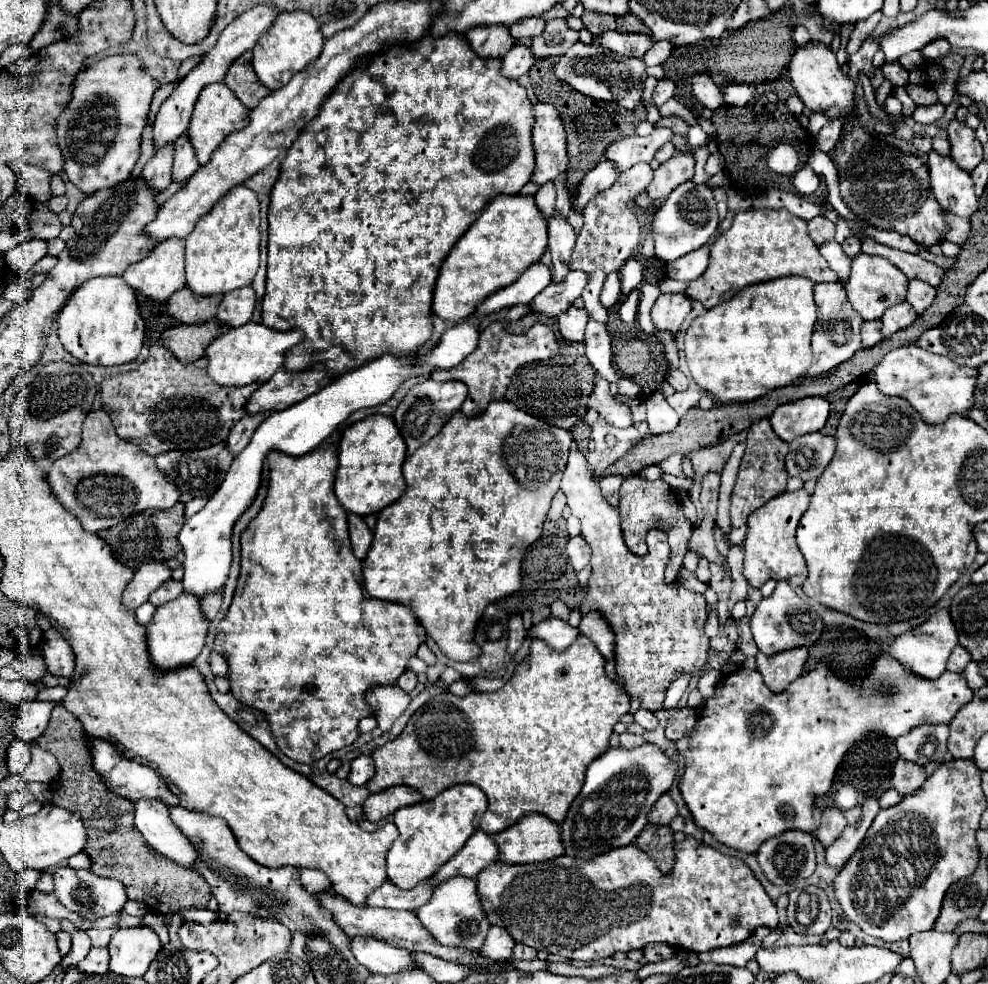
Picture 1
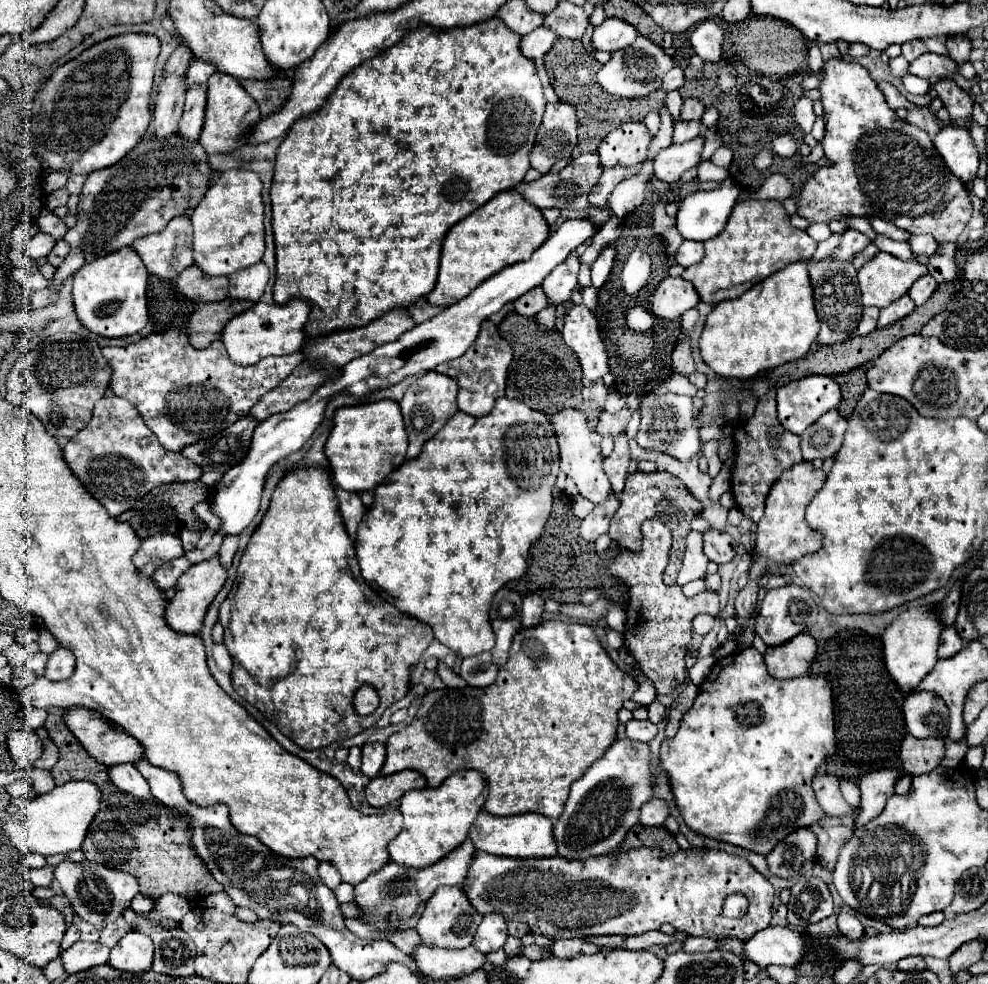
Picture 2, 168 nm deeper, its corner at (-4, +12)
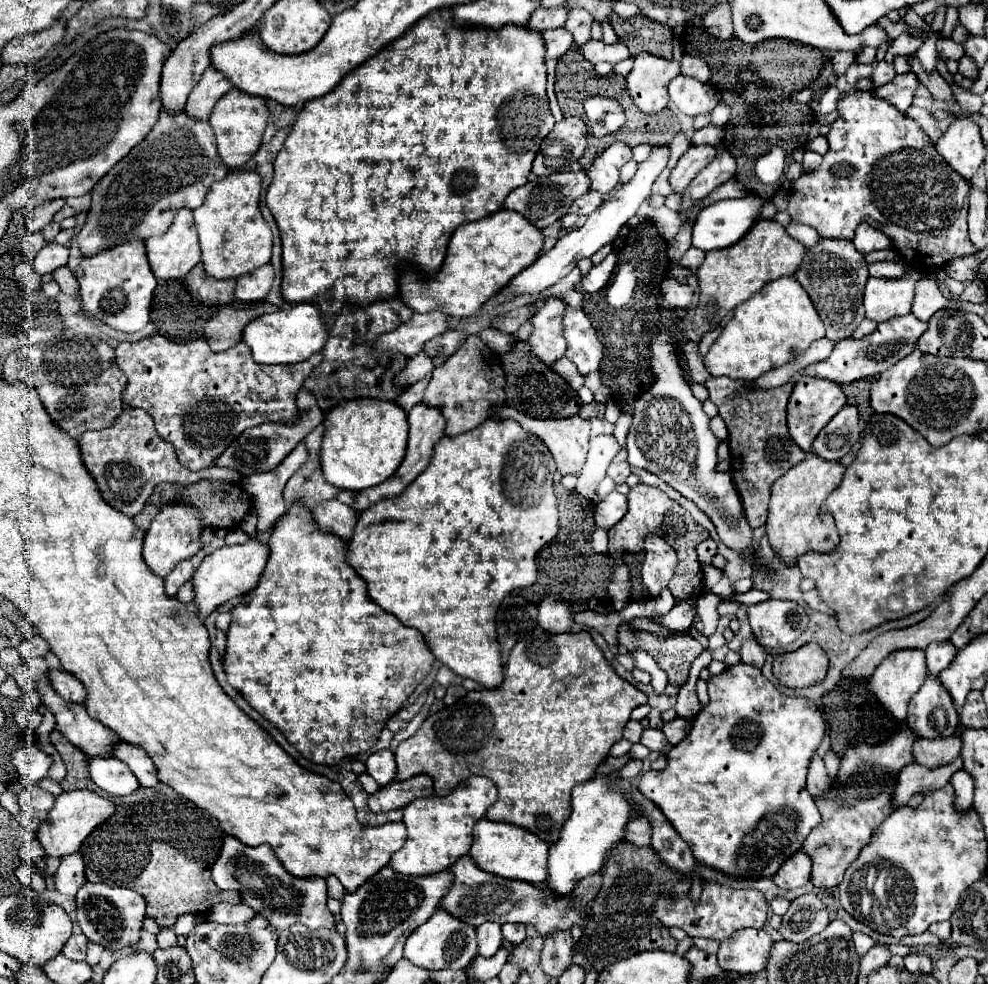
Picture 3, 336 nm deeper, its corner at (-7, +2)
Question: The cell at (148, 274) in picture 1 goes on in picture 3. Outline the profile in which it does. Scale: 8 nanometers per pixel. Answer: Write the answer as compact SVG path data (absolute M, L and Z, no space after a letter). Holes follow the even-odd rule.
M181 209L173 219L169 231L161 237L145 241L147 259L157 279L181 279L201 259L197 229L189 209Z

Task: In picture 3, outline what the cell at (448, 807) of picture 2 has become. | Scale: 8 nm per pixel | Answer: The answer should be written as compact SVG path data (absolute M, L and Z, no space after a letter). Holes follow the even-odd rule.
M473 775L461 781L447 797L427 797L411 801L403 809L403 823L407 825L405 845L393 853L391 867L403 875L433 875L455 865L455 861L469 853L473 843L473 825L497 801L497 787L491 779Z

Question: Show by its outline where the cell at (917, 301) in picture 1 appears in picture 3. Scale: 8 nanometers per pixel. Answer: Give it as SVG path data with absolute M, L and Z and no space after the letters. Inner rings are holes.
M929 277L921 279L917 283L917 289L915 289L915 301L913 301L913 315L919 317L921 321L927 321L931 319L931 315L943 307L947 307L949 301L941 295L941 291L937 289L937 283Z

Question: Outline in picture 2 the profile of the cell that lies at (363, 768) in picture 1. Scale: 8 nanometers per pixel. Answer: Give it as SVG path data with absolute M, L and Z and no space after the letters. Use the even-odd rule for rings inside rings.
M366 743L362 747L362 767L360 771L366 777L378 777L380 769L384 765L386 759L386 745L384 743Z

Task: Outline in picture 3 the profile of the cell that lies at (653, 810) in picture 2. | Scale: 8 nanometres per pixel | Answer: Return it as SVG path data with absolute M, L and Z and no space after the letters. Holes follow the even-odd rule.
M639 815L639 817L633 817L633 821L629 821L629 829L627 829L625 839L635 845L647 847L651 843L651 831L653 831L653 827L651 827L649 819Z

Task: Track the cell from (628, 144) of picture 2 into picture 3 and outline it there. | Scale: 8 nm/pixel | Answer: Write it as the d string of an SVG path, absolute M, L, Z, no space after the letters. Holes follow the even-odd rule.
M615 141L587 169L587 173L591 177L591 189L595 189L599 193L613 191L619 185L619 175L621 175L623 165L629 163L631 159L633 159L631 147L623 141Z

